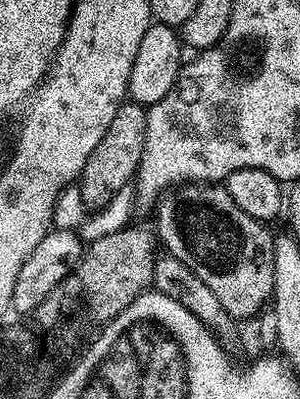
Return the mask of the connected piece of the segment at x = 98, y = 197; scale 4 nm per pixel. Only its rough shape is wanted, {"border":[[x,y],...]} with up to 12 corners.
{"border":[[127,100],[80,172],[88,209],[134,179],[146,107]]}

